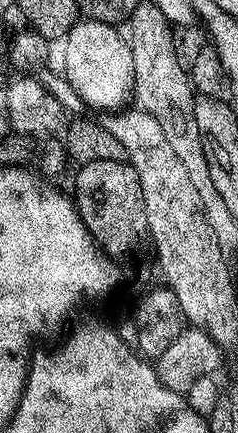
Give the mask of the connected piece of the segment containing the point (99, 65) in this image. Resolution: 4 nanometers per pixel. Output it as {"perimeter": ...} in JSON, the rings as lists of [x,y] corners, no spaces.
{"perimeter":[[[80,19],[69,30],[62,45],[64,69],[62,72],[88,110],[91,108],[123,111],[132,104],[135,76],[131,45],[116,26]]]}

